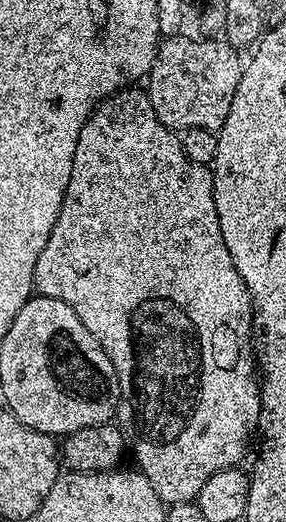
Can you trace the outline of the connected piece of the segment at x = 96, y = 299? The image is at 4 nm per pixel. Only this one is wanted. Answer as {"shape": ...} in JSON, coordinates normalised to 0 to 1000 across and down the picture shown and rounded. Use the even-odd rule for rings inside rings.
{"shape":[[[458,163],[423,174],[409,174],[402,182],[388,182],[381,190],[357,192],[318,216],[315,228],[294,239],[294,247],[280,247],[280,262],[266,278],[266,301],[252,308],[252,339],[238,347],[238,362],[224,370],[224,385],[210,393],[210,408],[196,431],[182,439],[182,446],[168,454],[168,469],[154,469],[154,485],[140,485],[140,500],[126,500],[126,523],[119,525],[119,546],[136,565],[164,565],[196,577],[224,577],[224,584],[252,584],[252,592],[266,600],[266,607],[280,607],[280,615],[294,615],[294,623],[308,628],[308,638],[322,638],[322,646],[336,646],[336,653],[350,653],[350,661],[378,676],[378,684],[392,692],[392,699],[406,699],[406,715],[427,726],[430,736],[469,739],[469,749],[483,757],[469,757],[455,764],[455,787],[469,793],[469,833],[462,826],[462,875],[483,883],[476,887],[479,900],[497,904],[497,910],[531,929],[531,937],[570,966],[605,967],[615,964],[671,964],[682,962],[699,944],[699,937],[713,937],[713,921],[727,921],[727,914],[741,914],[755,906],[769,906],[801,895],[832,895],[843,889],[843,879],[857,875],[860,862],[874,856],[874,839],[895,833],[909,818],[916,799],[916,743],[909,739],[909,718],[895,709],[895,657],[874,648],[892,648],[895,621],[888,617],[888,577],[874,571],[874,556],[853,546],[853,538],[839,531],[839,523],[825,515],[825,508],[811,508],[811,485],[797,485],[797,469],[783,469],[783,446],[769,446],[769,423],[755,408],[755,385],[748,383],[748,339],[731,318],[713,314],[678,314],[647,297],[647,287],[636,282],[636,268],[598,245],[580,243],[545,224],[545,209],[531,209],[531,193],[521,180],[507,172],[493,174],[493,165]]]}

